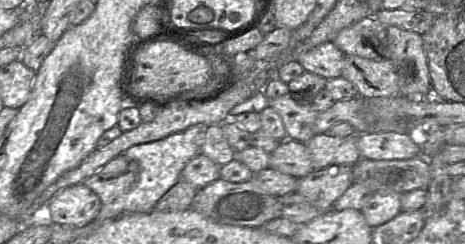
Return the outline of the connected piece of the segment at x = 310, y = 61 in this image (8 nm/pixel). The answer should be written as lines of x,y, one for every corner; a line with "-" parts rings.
324,42
298,57
298,62
305,69
333,79
341,77
346,55
333,42

